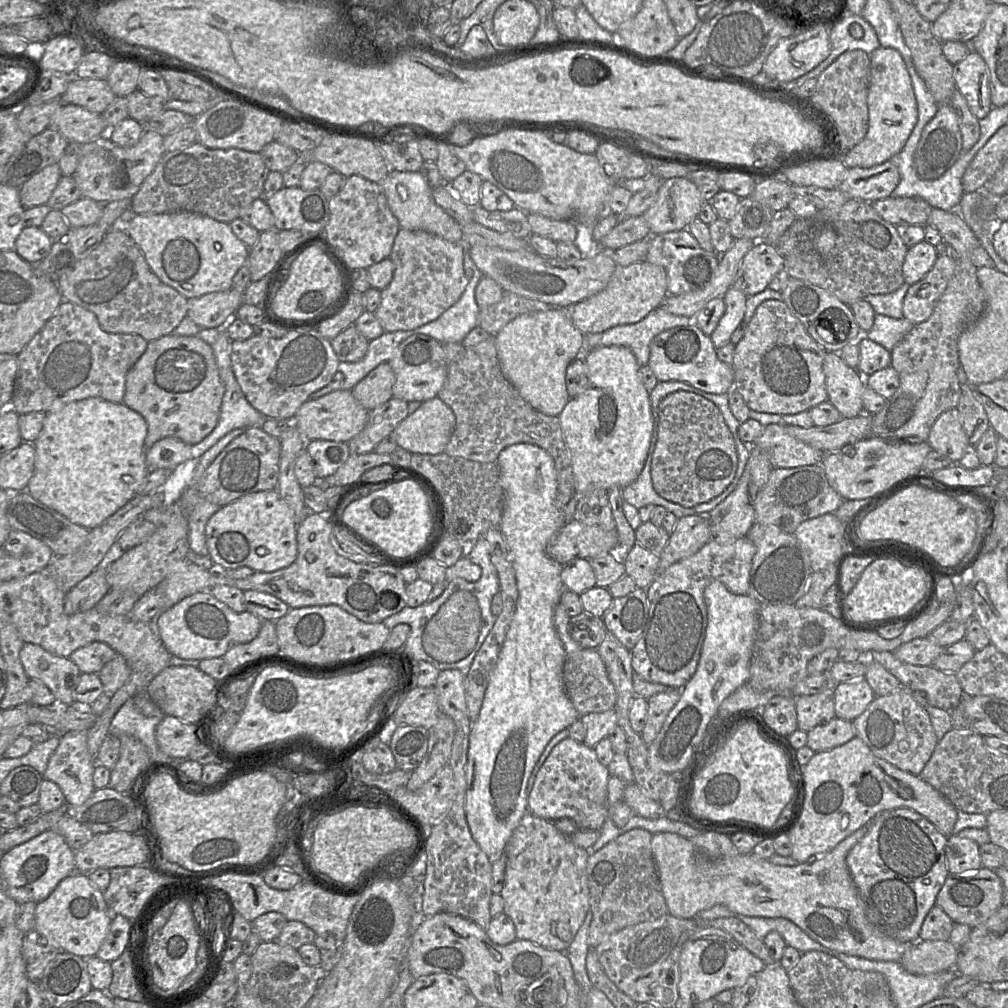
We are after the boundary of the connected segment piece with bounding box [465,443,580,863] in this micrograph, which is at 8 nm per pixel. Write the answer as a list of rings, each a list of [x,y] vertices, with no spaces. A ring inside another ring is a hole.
[[[517,443],[504,448],[496,464],[504,490],[504,509],[499,529],[515,571],[518,600],[491,672],[479,716],[470,731],[465,800],[466,820],[472,837],[491,863],[501,857],[514,829],[528,811],[527,781],[546,745],[558,732],[580,718],[564,685],[566,652],[554,626],[555,607],[560,603],[564,590],[567,590],[561,580],[563,565],[546,553],[547,544],[566,523],[564,513],[555,505],[558,481],[554,460],[537,445]]]

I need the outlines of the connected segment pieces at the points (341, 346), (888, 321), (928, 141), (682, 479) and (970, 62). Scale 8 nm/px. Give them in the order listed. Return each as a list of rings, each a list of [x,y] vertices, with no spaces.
[[[351,325],[330,342],[340,362],[355,363],[365,357],[370,341]]]
[[[876,314],[872,328],[863,333],[863,336],[881,344],[891,352],[895,345],[910,332],[914,325],[905,318],[896,319],[886,315]]]
[[[948,104],[939,105],[935,116],[924,127],[914,153],[914,166],[922,180],[935,180],[941,177],[957,161],[961,154],[962,137],[958,119]]]
[[[679,390],[662,399],[658,414],[658,439],[651,464],[654,490],[686,508],[720,495],[735,476],[738,457],[734,438],[719,408],[703,396]]]
[[[968,52],[962,61],[953,66],[953,79],[972,114],[979,120],[986,117],[993,105],[989,71],[984,59],[977,52]]]

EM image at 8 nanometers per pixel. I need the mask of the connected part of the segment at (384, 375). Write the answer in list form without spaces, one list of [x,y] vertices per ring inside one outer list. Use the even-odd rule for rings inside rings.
[[[389,362],[374,368],[351,390],[354,398],[369,412],[393,397],[395,375]]]

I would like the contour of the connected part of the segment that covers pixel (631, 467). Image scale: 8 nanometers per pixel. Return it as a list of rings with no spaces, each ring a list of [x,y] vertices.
[[[620,345],[595,348],[587,353],[584,363],[588,368],[588,388],[579,396],[570,398],[558,416],[571,456],[576,494],[601,489],[608,491],[614,486],[624,488],[633,483],[645,465],[654,427],[650,393],[640,379],[640,366],[629,348]]]

